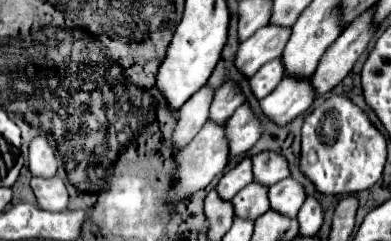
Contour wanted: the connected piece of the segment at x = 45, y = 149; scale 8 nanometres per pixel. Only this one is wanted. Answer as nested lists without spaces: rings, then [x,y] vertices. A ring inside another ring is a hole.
[[[38,134],[30,142],[28,168],[34,176],[42,176],[42,178],[56,176],[56,156],[54,156],[54,150],[52,150],[50,142],[42,134]]]

